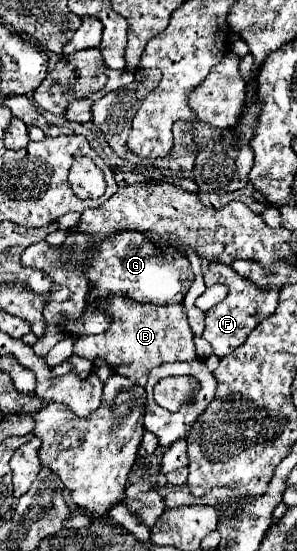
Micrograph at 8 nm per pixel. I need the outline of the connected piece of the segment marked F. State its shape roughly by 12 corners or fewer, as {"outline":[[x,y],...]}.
{"outline":[[208,264],[204,284],[228,286],[202,334],[220,358],[274,314],[280,288],[262,290],[230,266]]}

